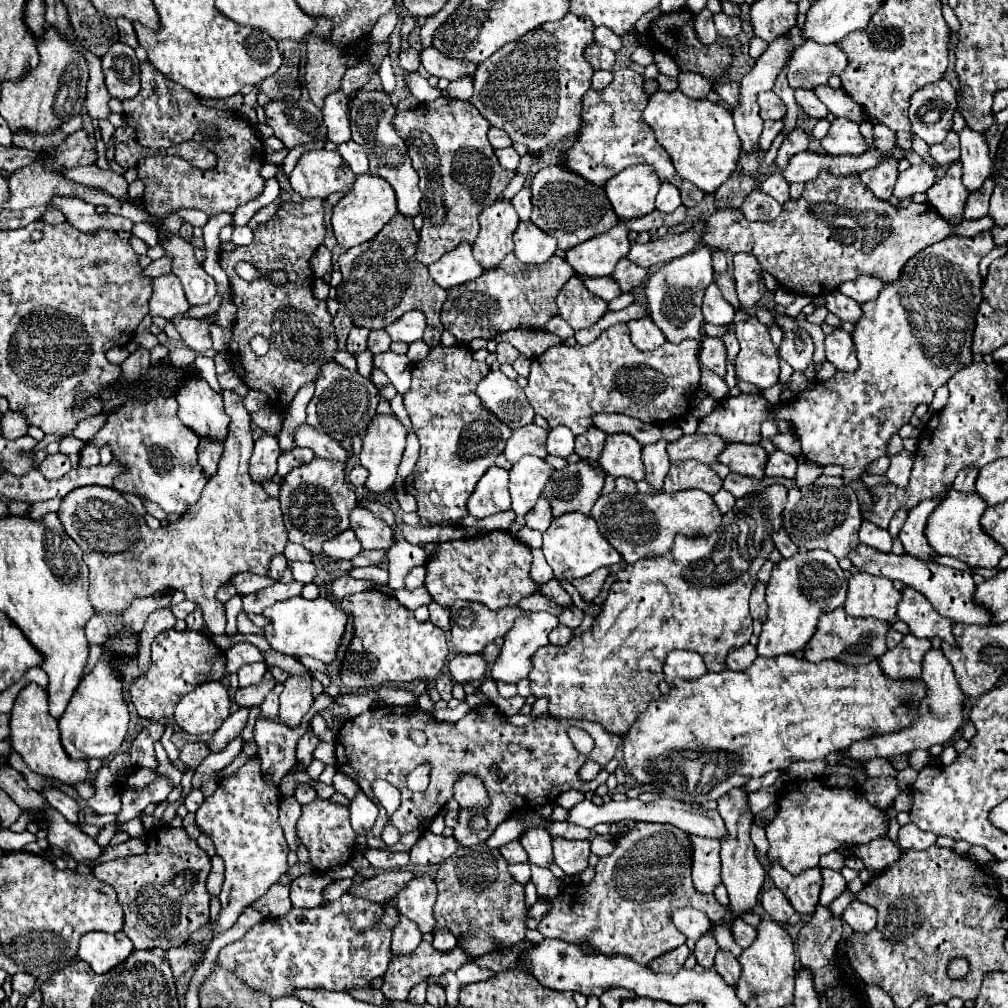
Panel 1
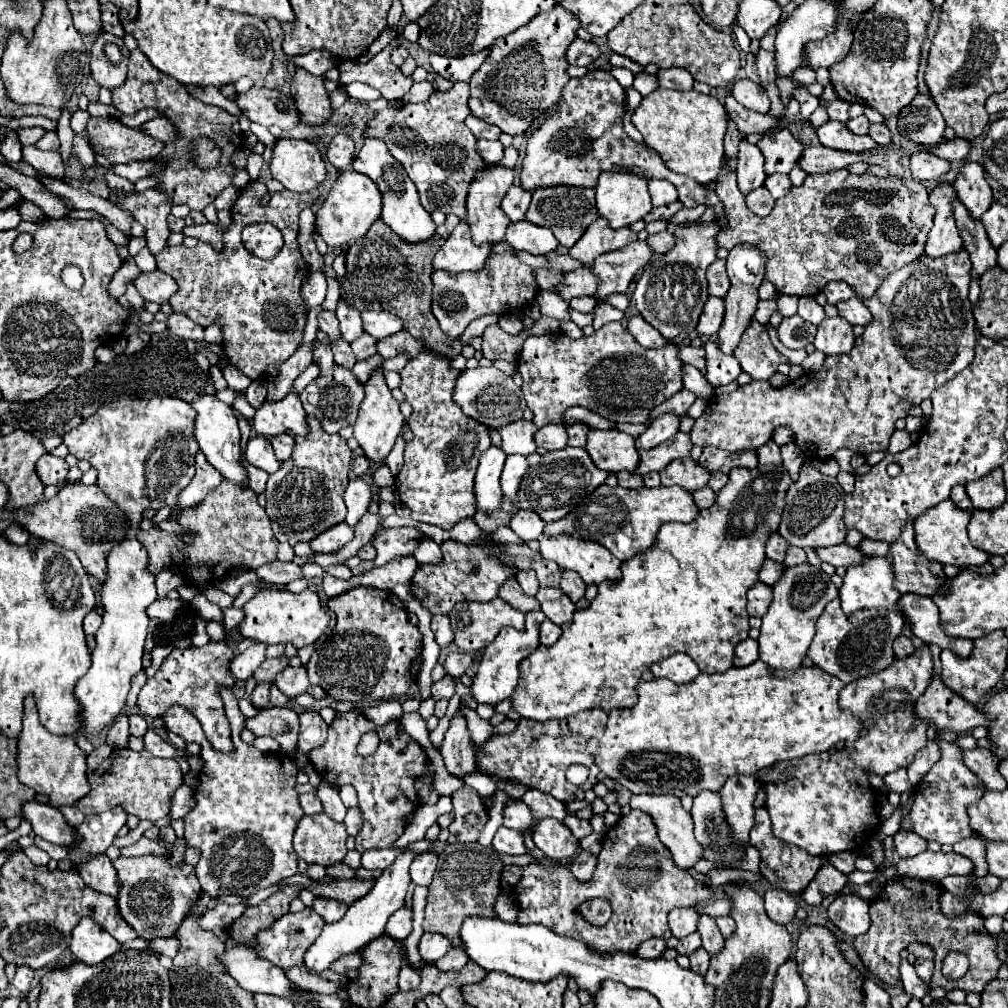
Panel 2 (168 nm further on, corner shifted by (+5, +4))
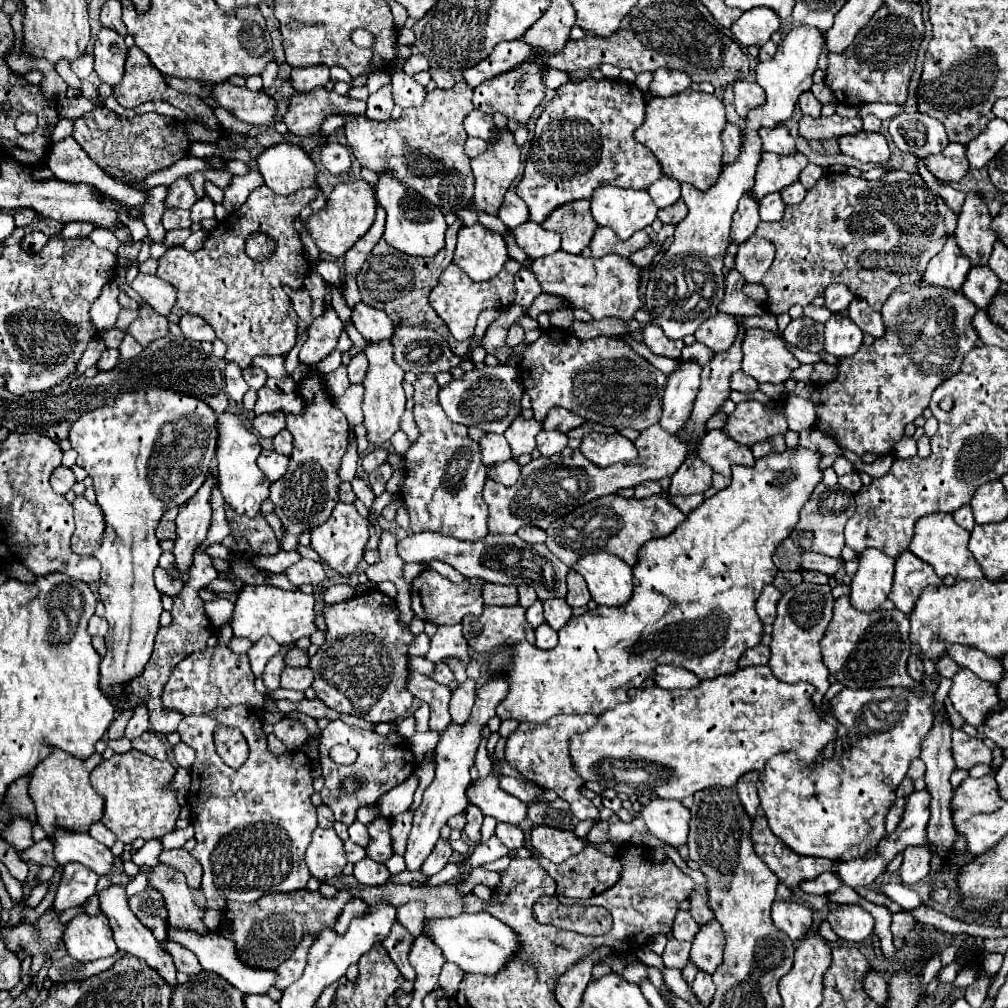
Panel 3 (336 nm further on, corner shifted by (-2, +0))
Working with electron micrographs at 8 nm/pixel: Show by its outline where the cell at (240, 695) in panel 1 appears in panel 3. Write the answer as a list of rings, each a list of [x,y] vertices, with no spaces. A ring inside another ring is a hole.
[[[291,648],[285,656],[285,664],[287,666],[307,666],[309,664],[309,656],[307,656],[307,650],[301,650],[301,648]]]

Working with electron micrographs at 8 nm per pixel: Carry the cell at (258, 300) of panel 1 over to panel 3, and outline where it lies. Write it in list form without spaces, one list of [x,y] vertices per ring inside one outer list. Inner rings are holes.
[[[267,186],[255,188],[243,206],[239,206],[235,212],[231,212],[223,222],[219,222],[207,236],[205,244],[197,252],[187,252],[183,246],[169,248],[159,258],[157,276],[177,290],[177,300],[173,306],[173,314],[199,314],[203,316],[217,332],[217,338],[227,344],[227,362],[237,362],[239,368],[251,366],[251,358],[255,356],[285,356],[297,340],[297,314],[293,310],[293,304],[287,296],[289,286],[293,290],[303,286],[303,278],[309,272],[309,262],[303,254],[301,240],[293,228],[293,218],[315,198],[317,190],[297,190],[297,194],[281,196],[273,194]],[[251,234],[265,234],[271,240],[275,240],[275,250],[265,260],[253,260],[245,252],[245,240]]]

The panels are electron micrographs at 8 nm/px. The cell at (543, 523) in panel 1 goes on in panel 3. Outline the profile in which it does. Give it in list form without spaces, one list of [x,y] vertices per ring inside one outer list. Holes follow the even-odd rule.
[[[529,526],[529,528],[521,528],[517,530],[517,536],[521,540],[525,540],[527,544],[537,544],[537,542],[545,542],[545,532],[541,528],[535,528],[535,526]]]

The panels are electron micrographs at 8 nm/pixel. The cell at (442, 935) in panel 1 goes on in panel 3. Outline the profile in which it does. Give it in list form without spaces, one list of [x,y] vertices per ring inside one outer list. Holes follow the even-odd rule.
[[[417,936],[413,950],[409,950],[409,962],[417,972],[415,990],[433,990],[437,986],[439,970],[445,962],[441,950],[429,938]]]

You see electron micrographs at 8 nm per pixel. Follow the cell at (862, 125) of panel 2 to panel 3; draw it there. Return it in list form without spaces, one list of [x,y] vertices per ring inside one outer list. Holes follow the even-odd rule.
[[[839,114],[833,116],[801,116],[799,120],[799,136],[805,140],[827,140],[839,138],[847,134],[857,134],[861,130],[861,118],[843,118]]]

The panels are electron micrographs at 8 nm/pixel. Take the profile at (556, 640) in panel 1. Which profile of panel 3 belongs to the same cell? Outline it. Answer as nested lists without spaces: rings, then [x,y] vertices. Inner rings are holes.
[[[549,624],[537,626],[535,638],[537,638],[535,644],[537,644],[537,648],[541,648],[541,650],[551,650],[551,648],[557,646],[557,632],[555,632]]]

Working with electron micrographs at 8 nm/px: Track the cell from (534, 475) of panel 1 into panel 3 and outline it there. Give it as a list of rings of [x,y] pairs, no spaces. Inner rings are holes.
[[[505,460],[497,466],[493,466],[487,472],[487,478],[491,478],[493,482],[499,482],[503,486],[513,486],[519,478],[519,470],[521,470],[521,466],[515,460]]]

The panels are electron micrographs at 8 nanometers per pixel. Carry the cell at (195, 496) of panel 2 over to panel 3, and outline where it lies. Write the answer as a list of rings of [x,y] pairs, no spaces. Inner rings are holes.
[[[209,476],[205,484],[197,490],[197,494],[181,506],[181,512],[175,520],[177,524],[177,538],[175,538],[175,568],[177,572],[171,574],[173,580],[179,580],[179,574],[189,572],[193,564],[193,552],[195,548],[205,540],[207,530],[211,526],[211,488],[213,478]]]

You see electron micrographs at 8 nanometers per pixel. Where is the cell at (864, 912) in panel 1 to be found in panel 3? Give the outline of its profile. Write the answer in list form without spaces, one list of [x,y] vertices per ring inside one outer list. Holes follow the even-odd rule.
[[[857,904],[833,906],[827,920],[833,932],[847,942],[863,942],[873,934],[873,916]]]

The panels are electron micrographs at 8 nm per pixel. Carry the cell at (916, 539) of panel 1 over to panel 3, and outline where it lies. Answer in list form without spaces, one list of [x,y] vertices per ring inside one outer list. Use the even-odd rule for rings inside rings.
[[[911,552],[897,556],[895,564],[895,578],[893,588],[889,592],[889,600],[895,604],[897,610],[909,614],[921,596],[923,588],[929,584],[941,584],[943,580],[931,570],[931,566]]]

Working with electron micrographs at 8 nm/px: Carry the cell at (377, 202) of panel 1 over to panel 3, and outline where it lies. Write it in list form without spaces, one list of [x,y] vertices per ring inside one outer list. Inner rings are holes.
[[[363,180],[343,182],[333,188],[325,208],[319,212],[313,212],[305,220],[305,228],[321,252],[339,258],[345,254],[345,250],[353,246],[353,242],[357,242],[357,238],[361,238],[371,228],[375,218],[375,208],[377,208],[377,198],[373,188],[367,182]]]

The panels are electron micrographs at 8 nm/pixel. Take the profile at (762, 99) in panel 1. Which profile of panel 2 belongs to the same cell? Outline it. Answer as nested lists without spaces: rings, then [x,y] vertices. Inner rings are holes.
[[[748,78],[736,80],[732,84],[732,94],[742,106],[746,106],[746,108],[750,108],[754,112],[766,114],[770,110],[770,100],[766,96],[766,90],[760,84],[756,84],[756,82],[748,80]]]

